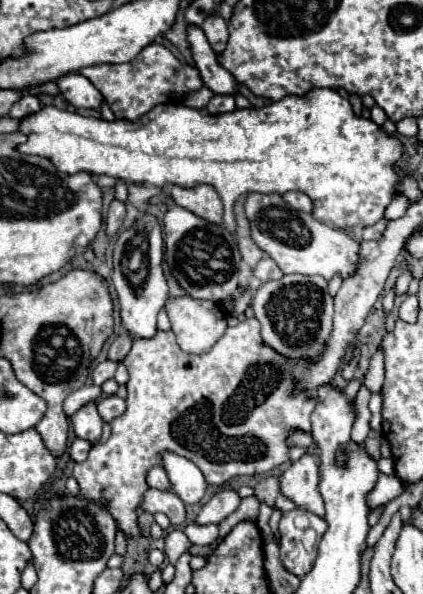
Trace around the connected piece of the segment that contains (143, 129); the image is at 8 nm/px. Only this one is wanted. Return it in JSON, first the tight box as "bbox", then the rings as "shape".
{"bbox":[18,88,402,234],"shape":[[[318,88],[318,90],[312,90],[308,92],[306,96],[286,96],[278,102],[272,102],[272,104],[266,104],[262,108],[248,108],[248,110],[234,110],[234,112],[228,112],[228,114],[208,114],[208,112],[202,112],[202,110],[196,110],[196,108],[190,108],[190,106],[184,106],[184,104],[158,104],[154,106],[150,112],[146,112],[144,116],[140,116],[138,120],[126,120],[126,118],[116,118],[112,122],[108,120],[102,120],[102,118],[92,118],[92,116],[80,116],[78,112],[68,112],[68,110],[58,110],[56,106],[42,106],[42,110],[38,110],[36,114],[30,114],[26,118],[20,120],[20,128],[18,128],[20,134],[28,136],[26,142],[18,144],[18,150],[22,154],[34,154],[34,156],[42,156],[42,158],[48,158],[60,172],[66,172],[66,174],[76,174],[76,172],[88,172],[88,174],[106,174],[106,176],[112,176],[112,178],[118,178],[118,180],[124,180],[128,184],[148,184],[148,186],[158,186],[158,188],[164,188],[168,184],[174,184],[174,186],[182,186],[182,188],[196,188],[200,184],[208,184],[208,186],[214,186],[216,192],[220,194],[222,202],[224,202],[224,224],[226,228],[234,234],[234,214],[232,214],[232,208],[234,208],[234,200],[240,196],[240,194],[248,194],[248,192],[264,192],[264,194],[272,194],[272,192],[278,192],[278,194],[286,194],[288,190],[300,190],[304,194],[308,194],[314,202],[314,212],[316,212],[316,220],[322,220],[326,224],[332,224],[336,228],[354,228],[354,226],[370,226],[374,222],[378,222],[382,216],[384,216],[384,210],[386,206],[390,204],[392,196],[394,196],[394,188],[396,188],[396,162],[402,154],[402,144],[384,134],[382,128],[378,124],[374,124],[372,120],[366,120],[366,118],[356,118],[354,112],[352,112],[352,106],[346,98],[342,98],[336,90],[328,90],[328,88]]]}

